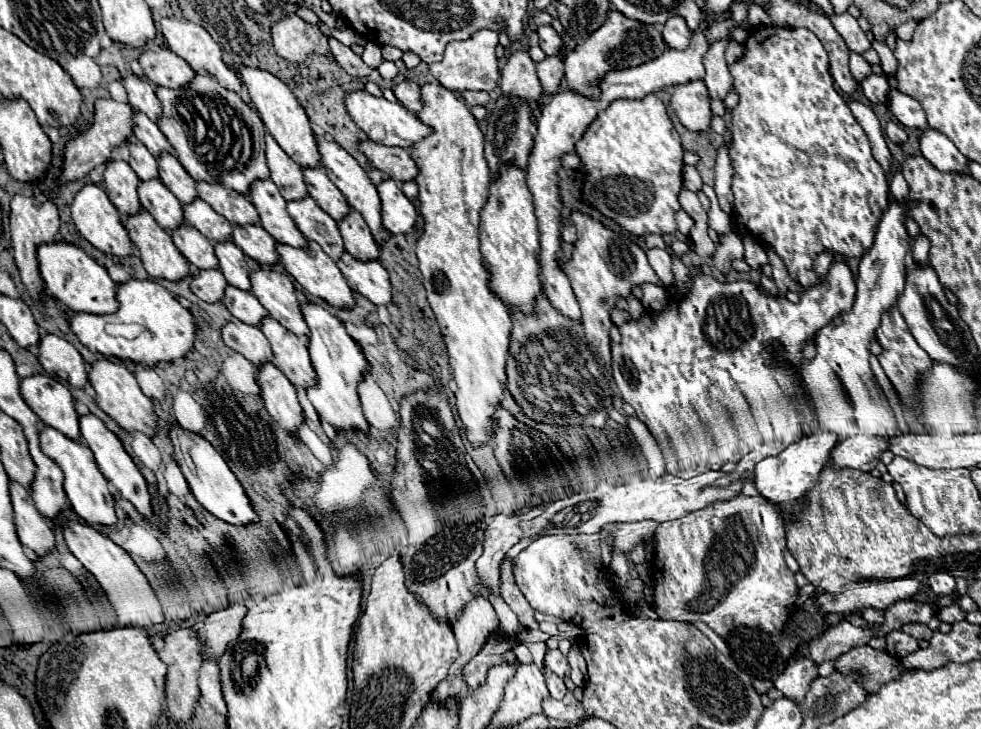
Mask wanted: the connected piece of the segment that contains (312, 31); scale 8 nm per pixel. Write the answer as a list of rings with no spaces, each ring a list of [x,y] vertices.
[[[295,14],[279,18],[271,26],[271,38],[275,44],[275,52],[293,64],[305,62],[311,54],[329,52],[327,38],[319,32],[319,28]]]

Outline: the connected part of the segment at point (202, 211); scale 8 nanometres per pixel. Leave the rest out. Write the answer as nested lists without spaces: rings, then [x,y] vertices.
[[[195,198],[189,204],[183,204],[183,216],[185,216],[185,222],[197,228],[207,240],[211,242],[231,240],[231,224],[201,198]]]

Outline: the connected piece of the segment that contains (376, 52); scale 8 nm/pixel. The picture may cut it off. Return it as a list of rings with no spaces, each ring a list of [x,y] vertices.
[[[369,42],[361,58],[363,58],[363,62],[365,62],[369,68],[377,68],[377,66],[381,64],[381,60],[383,60],[383,58],[381,58],[381,46]]]

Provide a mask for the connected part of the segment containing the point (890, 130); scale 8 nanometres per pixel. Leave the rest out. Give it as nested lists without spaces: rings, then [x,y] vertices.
[[[889,121],[885,128],[885,132],[887,137],[897,145],[907,142],[908,135],[899,123]]]

